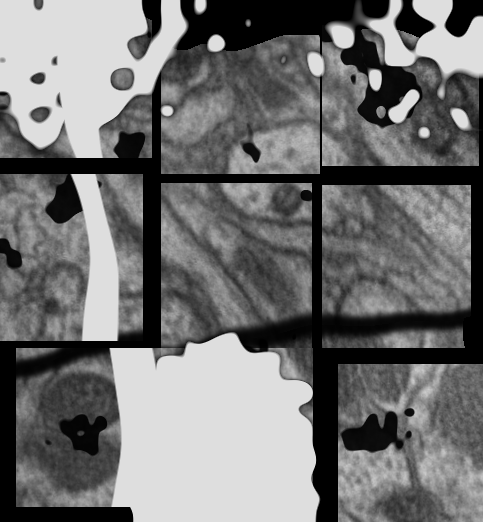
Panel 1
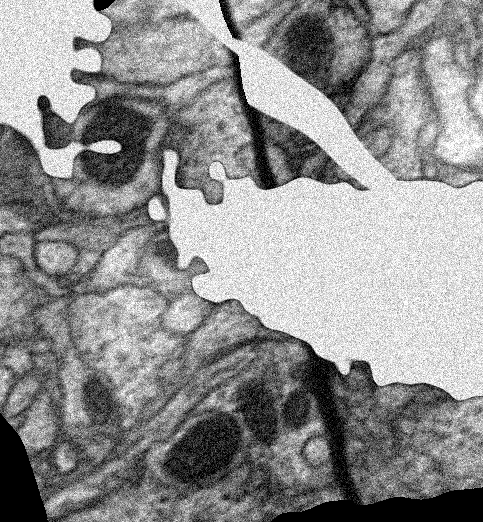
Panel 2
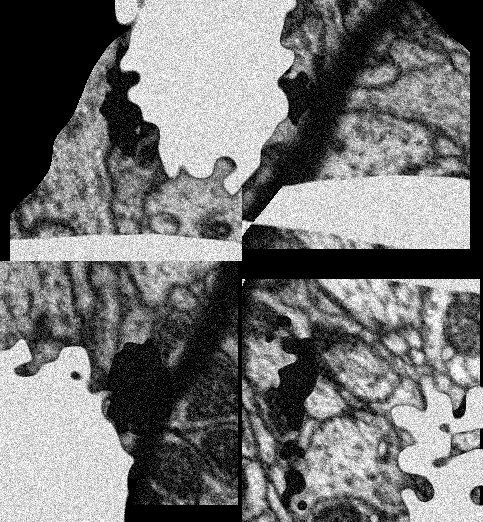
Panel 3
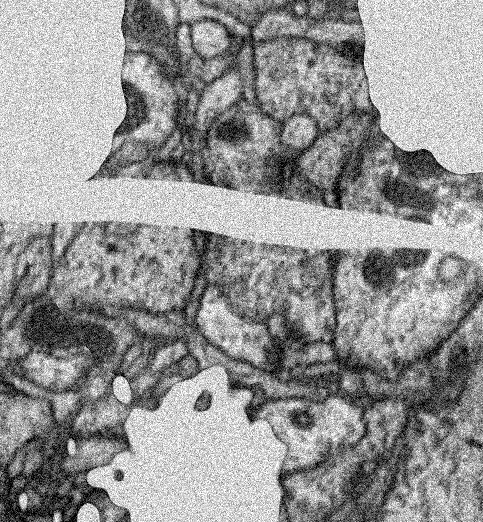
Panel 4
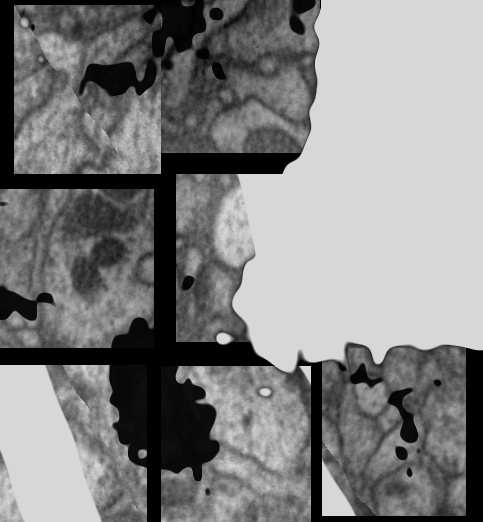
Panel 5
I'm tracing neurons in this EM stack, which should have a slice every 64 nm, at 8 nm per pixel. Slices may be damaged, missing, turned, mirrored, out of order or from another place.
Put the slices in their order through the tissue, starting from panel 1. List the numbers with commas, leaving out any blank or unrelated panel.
1, 3, 5, 2, 4

